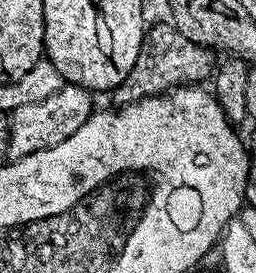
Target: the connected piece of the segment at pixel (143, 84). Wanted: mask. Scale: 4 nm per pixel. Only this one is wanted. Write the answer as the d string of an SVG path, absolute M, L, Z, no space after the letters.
M157 23L150 25L143 33L141 50L137 54L137 62L133 62L133 70L125 74L125 78L111 92L111 98L118 107L136 104L147 96L158 96L170 92L172 88L193 86L210 77L217 67L217 56L206 44L198 44L185 34L181 34L174 23Z

